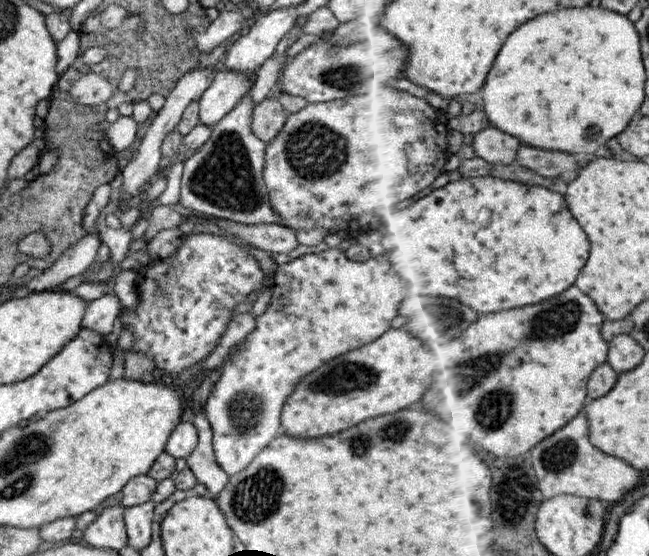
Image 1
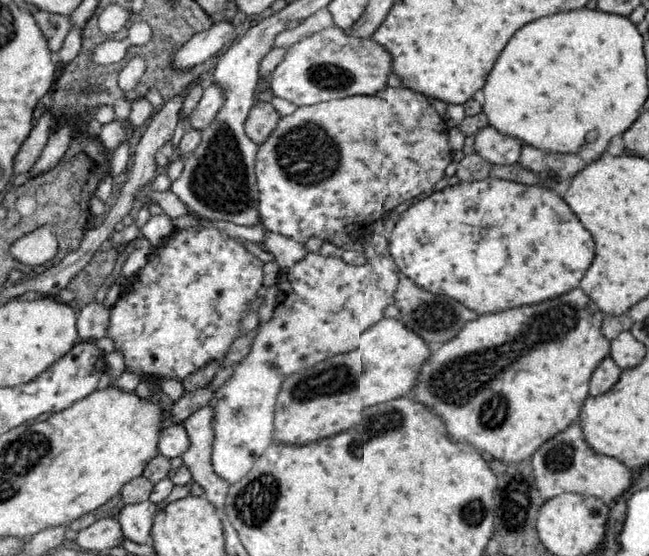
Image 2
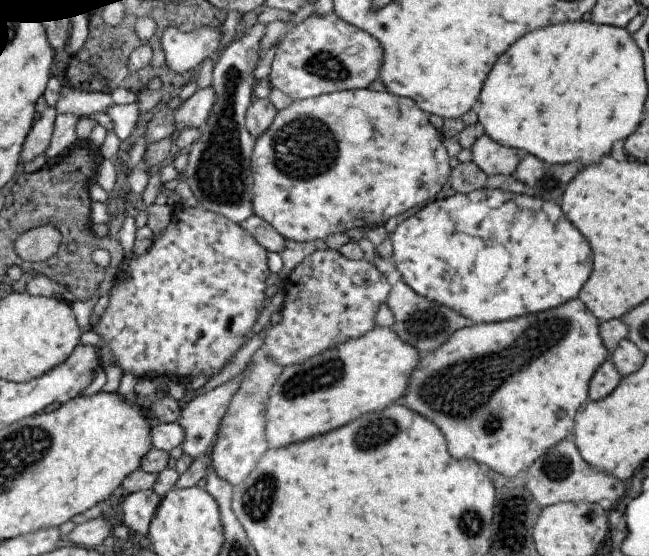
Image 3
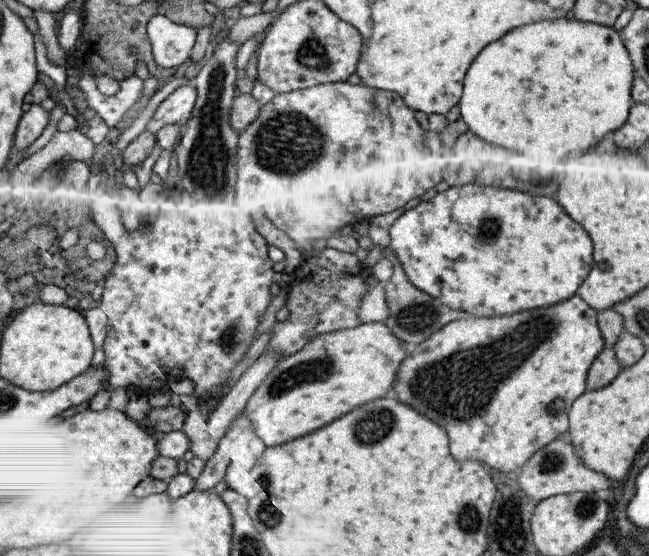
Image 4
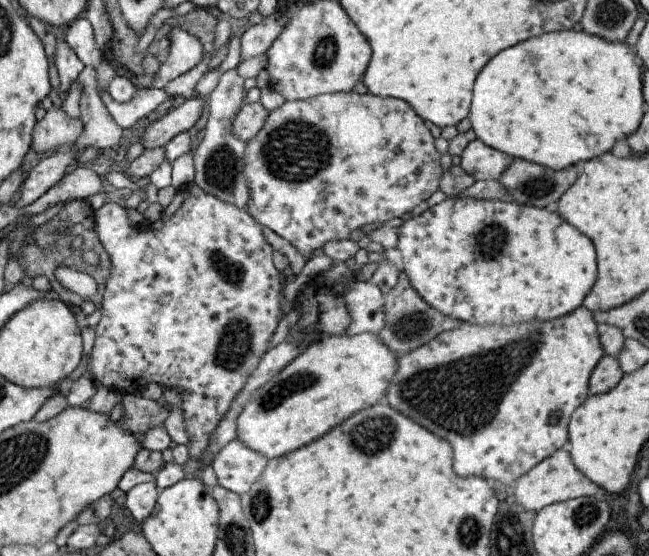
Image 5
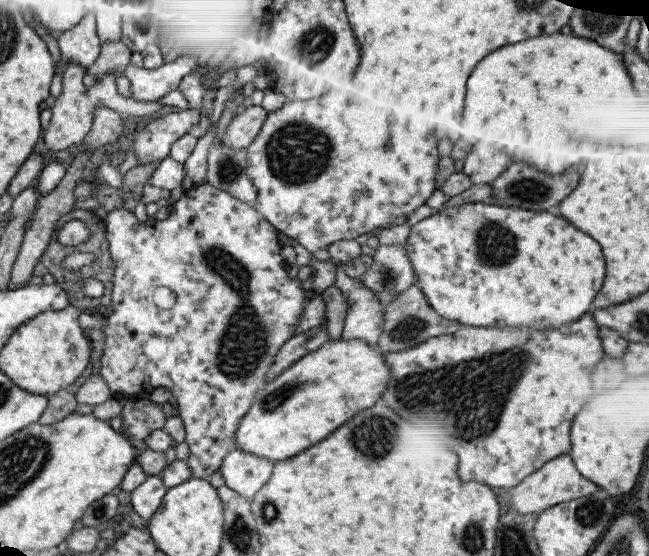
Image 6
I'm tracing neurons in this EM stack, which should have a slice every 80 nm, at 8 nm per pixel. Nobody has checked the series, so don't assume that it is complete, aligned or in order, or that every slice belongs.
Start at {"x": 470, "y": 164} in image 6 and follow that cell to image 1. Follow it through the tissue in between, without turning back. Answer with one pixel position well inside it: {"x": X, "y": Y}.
{"x": 497, "y": 148}

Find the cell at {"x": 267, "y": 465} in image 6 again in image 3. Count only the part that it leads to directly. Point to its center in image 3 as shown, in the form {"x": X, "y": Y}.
{"x": 329, "y": 300}

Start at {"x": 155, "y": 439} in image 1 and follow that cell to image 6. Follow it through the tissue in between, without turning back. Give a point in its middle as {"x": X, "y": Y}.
{"x": 26, "y": 493}

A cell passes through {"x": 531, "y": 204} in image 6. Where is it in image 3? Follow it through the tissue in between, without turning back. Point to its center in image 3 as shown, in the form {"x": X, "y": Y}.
{"x": 545, "y": 181}

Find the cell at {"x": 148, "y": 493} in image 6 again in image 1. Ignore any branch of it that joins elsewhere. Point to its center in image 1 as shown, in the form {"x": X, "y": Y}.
{"x": 137, "y": 520}

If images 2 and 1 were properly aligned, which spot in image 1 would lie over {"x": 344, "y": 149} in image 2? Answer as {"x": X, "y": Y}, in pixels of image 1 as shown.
{"x": 348, "y": 147}

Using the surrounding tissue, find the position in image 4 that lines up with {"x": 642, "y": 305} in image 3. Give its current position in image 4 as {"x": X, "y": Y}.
{"x": 640, "y": 298}

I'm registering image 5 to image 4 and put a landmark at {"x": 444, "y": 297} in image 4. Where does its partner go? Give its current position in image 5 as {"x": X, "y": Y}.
{"x": 446, "y": 304}

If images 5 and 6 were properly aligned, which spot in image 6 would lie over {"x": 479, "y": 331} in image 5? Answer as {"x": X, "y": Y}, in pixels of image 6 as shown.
{"x": 484, "y": 332}

